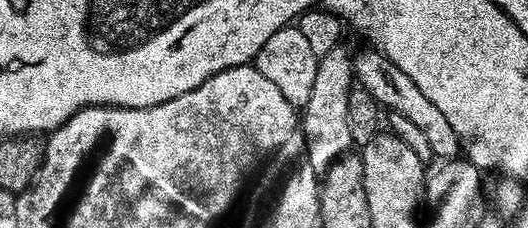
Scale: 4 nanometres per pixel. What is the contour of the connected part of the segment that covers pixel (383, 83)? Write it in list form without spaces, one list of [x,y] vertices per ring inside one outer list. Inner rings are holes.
[[[366,47],[358,57],[352,58],[352,62],[356,84],[371,91],[382,110],[404,115],[410,123],[415,123],[415,127],[423,131],[427,143],[431,143],[434,158],[456,158],[462,152],[461,140],[455,135],[451,123],[447,123],[443,111],[439,111],[439,107],[435,107],[435,103],[431,103],[431,99],[427,99],[427,95],[423,95],[423,91],[419,91],[419,87],[415,87],[415,83],[411,83],[411,79],[407,79],[407,75],[403,75],[403,71],[395,67],[395,63],[391,63],[391,59],[372,47]]]

